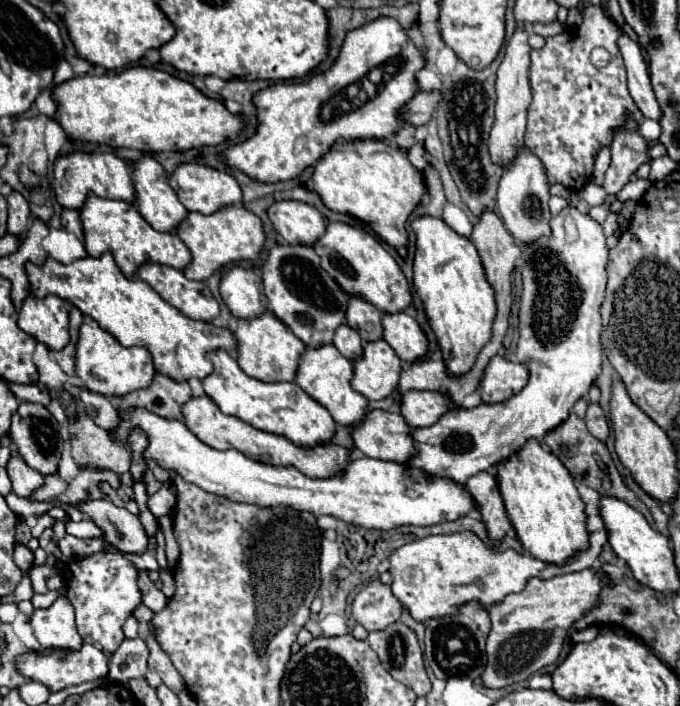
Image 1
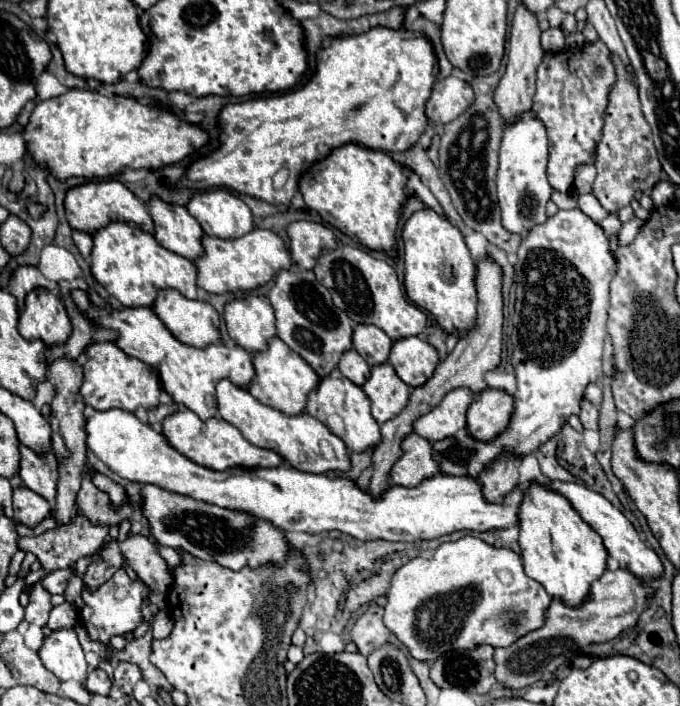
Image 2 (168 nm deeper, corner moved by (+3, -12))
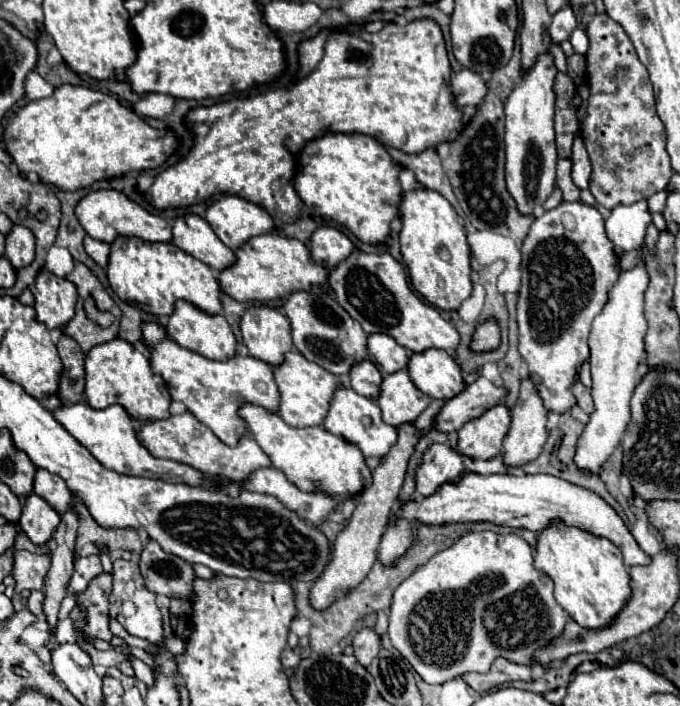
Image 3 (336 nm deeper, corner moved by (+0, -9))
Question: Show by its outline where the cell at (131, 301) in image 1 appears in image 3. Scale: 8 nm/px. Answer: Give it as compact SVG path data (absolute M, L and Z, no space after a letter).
M142 323L142 331L146 345L152 349L152 369L166 381L172 399L184 403L186 409L200 423L210 427L226 445L234 447L242 437L250 435L246 421L238 415L238 409L244 403L260 405L270 413L278 413L278 385L274 385L274 373L270 373L272 367L264 361L240 355L228 361L212 361L168 339L164 327L158 323Z

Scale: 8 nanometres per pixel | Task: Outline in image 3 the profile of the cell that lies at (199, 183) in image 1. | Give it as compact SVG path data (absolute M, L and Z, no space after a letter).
M222 195L214 201L206 211L206 221L232 251L240 249L250 237L274 231L274 219L266 209L236 195Z

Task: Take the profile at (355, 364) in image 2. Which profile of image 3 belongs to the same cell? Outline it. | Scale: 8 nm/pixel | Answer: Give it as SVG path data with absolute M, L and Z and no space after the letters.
M372 361L356 363L350 371L350 387L362 397L376 399L380 383L382 383L382 375Z

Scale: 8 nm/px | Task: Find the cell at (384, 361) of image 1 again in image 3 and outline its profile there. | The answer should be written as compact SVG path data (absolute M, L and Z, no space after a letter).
M398 371L384 377L382 391L378 397L384 423L392 427L414 423L428 407L428 403L430 397L412 383L408 371Z

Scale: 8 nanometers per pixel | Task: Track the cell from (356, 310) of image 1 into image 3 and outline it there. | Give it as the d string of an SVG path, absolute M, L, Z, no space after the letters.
M374 333L368 337L368 351L370 361L374 365L380 365L378 369L382 373L396 373L398 369L406 369L410 359L410 351L384 333Z

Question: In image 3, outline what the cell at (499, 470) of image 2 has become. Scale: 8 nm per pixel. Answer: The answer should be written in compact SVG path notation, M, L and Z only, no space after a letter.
M526 377L522 379L522 387L520 387L520 399L516 403L516 407L512 409L512 425L510 431L504 439L504 463L510 467L518 467L524 465L528 461L534 461L538 457L538 453L542 451L548 431L546 431L546 421L548 421L548 409L542 403L542 397L538 395L538 379L536 377Z

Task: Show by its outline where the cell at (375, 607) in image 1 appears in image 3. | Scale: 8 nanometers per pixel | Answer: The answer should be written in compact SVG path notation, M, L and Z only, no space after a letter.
M362 629L354 635L352 647L354 647L354 657L358 659L358 663L368 667L370 661L378 655L382 643L380 643L380 637L374 633L374 629Z

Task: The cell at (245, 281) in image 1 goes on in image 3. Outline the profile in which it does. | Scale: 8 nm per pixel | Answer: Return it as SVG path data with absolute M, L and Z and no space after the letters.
M264 305L250 307L240 319L240 331L250 355L272 367L294 349L290 341L290 321L278 309Z

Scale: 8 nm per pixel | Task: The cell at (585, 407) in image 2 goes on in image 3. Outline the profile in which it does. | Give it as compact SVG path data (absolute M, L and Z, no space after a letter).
M576 381L574 387L572 387L572 393L576 397L576 403L586 411L586 413L592 413L594 411L594 403L592 403L592 397L590 397L590 389L582 385L582 381Z

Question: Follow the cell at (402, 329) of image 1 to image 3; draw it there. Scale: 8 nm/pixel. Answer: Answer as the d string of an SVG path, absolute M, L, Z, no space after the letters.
M440 349L412 353L408 373L414 385L432 399L452 399L466 389L460 365Z

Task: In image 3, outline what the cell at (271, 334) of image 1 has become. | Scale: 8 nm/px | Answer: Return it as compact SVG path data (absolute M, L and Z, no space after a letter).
M298 351L286 353L284 363L274 367L272 371L280 389L280 417L290 427L322 425L322 421L326 419L326 409L330 409L330 401L334 393L342 387L342 381L320 365L306 361Z

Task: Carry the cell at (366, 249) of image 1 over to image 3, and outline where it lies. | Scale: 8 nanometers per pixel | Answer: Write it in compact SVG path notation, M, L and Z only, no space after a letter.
M354 249L346 261L330 271L328 283L340 307L344 307L368 335L386 333L412 353L422 353L426 349L450 351L460 343L460 333L456 327L446 321L436 307L422 303L420 297L410 291L404 267L390 253L376 255Z

